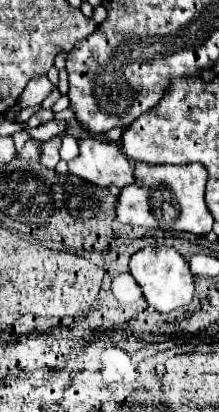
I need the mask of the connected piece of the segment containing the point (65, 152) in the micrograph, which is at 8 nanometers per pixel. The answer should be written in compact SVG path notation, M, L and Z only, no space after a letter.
M64 136L62 138L62 146L60 146L60 156L62 160L70 160L70 158L76 158L78 156L78 142L74 136Z

